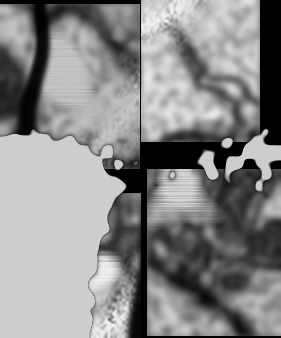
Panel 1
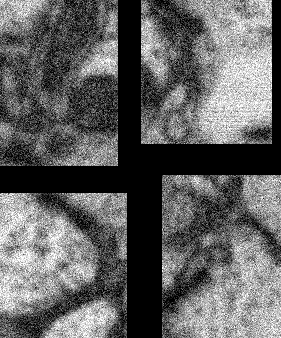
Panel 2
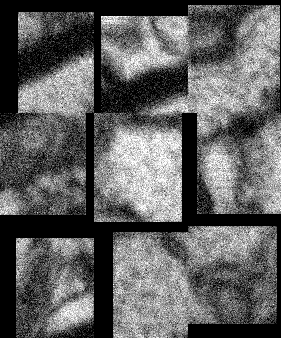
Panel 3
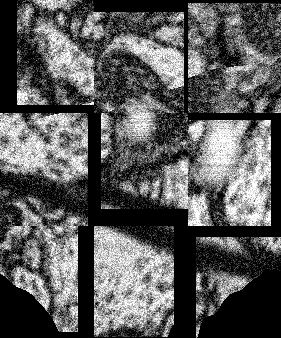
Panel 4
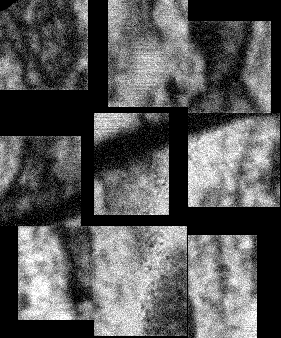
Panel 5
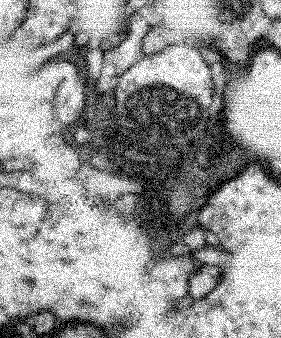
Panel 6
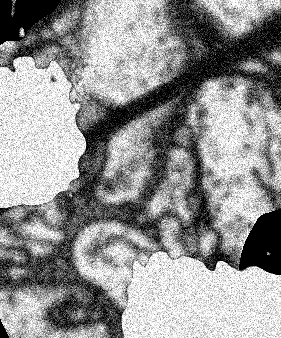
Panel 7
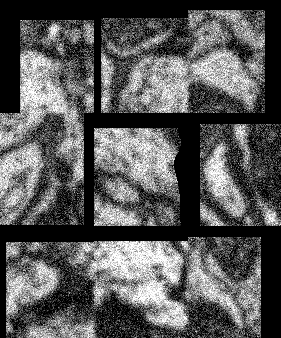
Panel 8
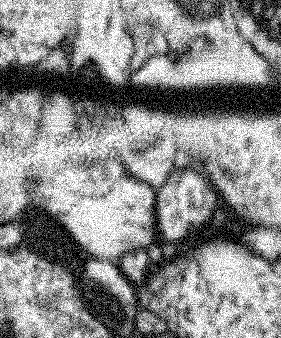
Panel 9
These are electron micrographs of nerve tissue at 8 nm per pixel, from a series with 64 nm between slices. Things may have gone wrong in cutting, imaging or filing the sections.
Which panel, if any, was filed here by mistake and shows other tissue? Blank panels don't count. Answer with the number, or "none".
5

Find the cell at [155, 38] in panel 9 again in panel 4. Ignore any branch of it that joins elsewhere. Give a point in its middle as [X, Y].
[175, 36]

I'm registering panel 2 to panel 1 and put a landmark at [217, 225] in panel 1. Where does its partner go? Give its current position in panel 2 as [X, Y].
[46, 89]

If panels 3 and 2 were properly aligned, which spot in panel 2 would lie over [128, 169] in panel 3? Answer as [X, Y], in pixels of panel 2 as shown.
[253, 187]

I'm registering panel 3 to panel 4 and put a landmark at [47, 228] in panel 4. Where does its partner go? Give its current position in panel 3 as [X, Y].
[245, 186]

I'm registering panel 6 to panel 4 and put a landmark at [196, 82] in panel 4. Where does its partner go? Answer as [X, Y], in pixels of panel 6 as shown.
[174, 114]

